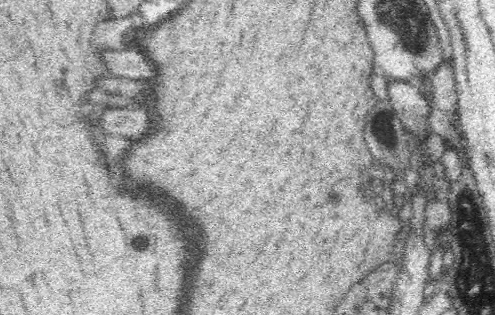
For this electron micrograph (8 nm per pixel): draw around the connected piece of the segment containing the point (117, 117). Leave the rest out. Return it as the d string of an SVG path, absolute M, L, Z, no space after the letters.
M131 106L127 108L108 109L104 113L104 117L100 117L98 123L102 131L106 131L106 133L128 137L128 139L140 139L153 126L151 119L152 115L149 108L145 106Z

